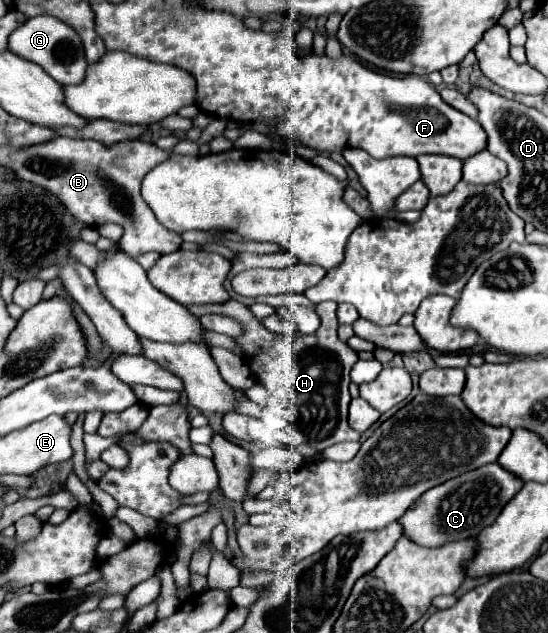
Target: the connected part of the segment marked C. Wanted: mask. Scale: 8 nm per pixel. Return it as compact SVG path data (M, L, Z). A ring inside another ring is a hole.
M497 462L461 474L441 486L435 486L433 490L427 490L421 498L417 498L417 502L413 502L413 506L409 506L409 510L399 518L403 536L425 548L473 538L497 520L503 506L521 490L521 486L523 482L503 470Z

